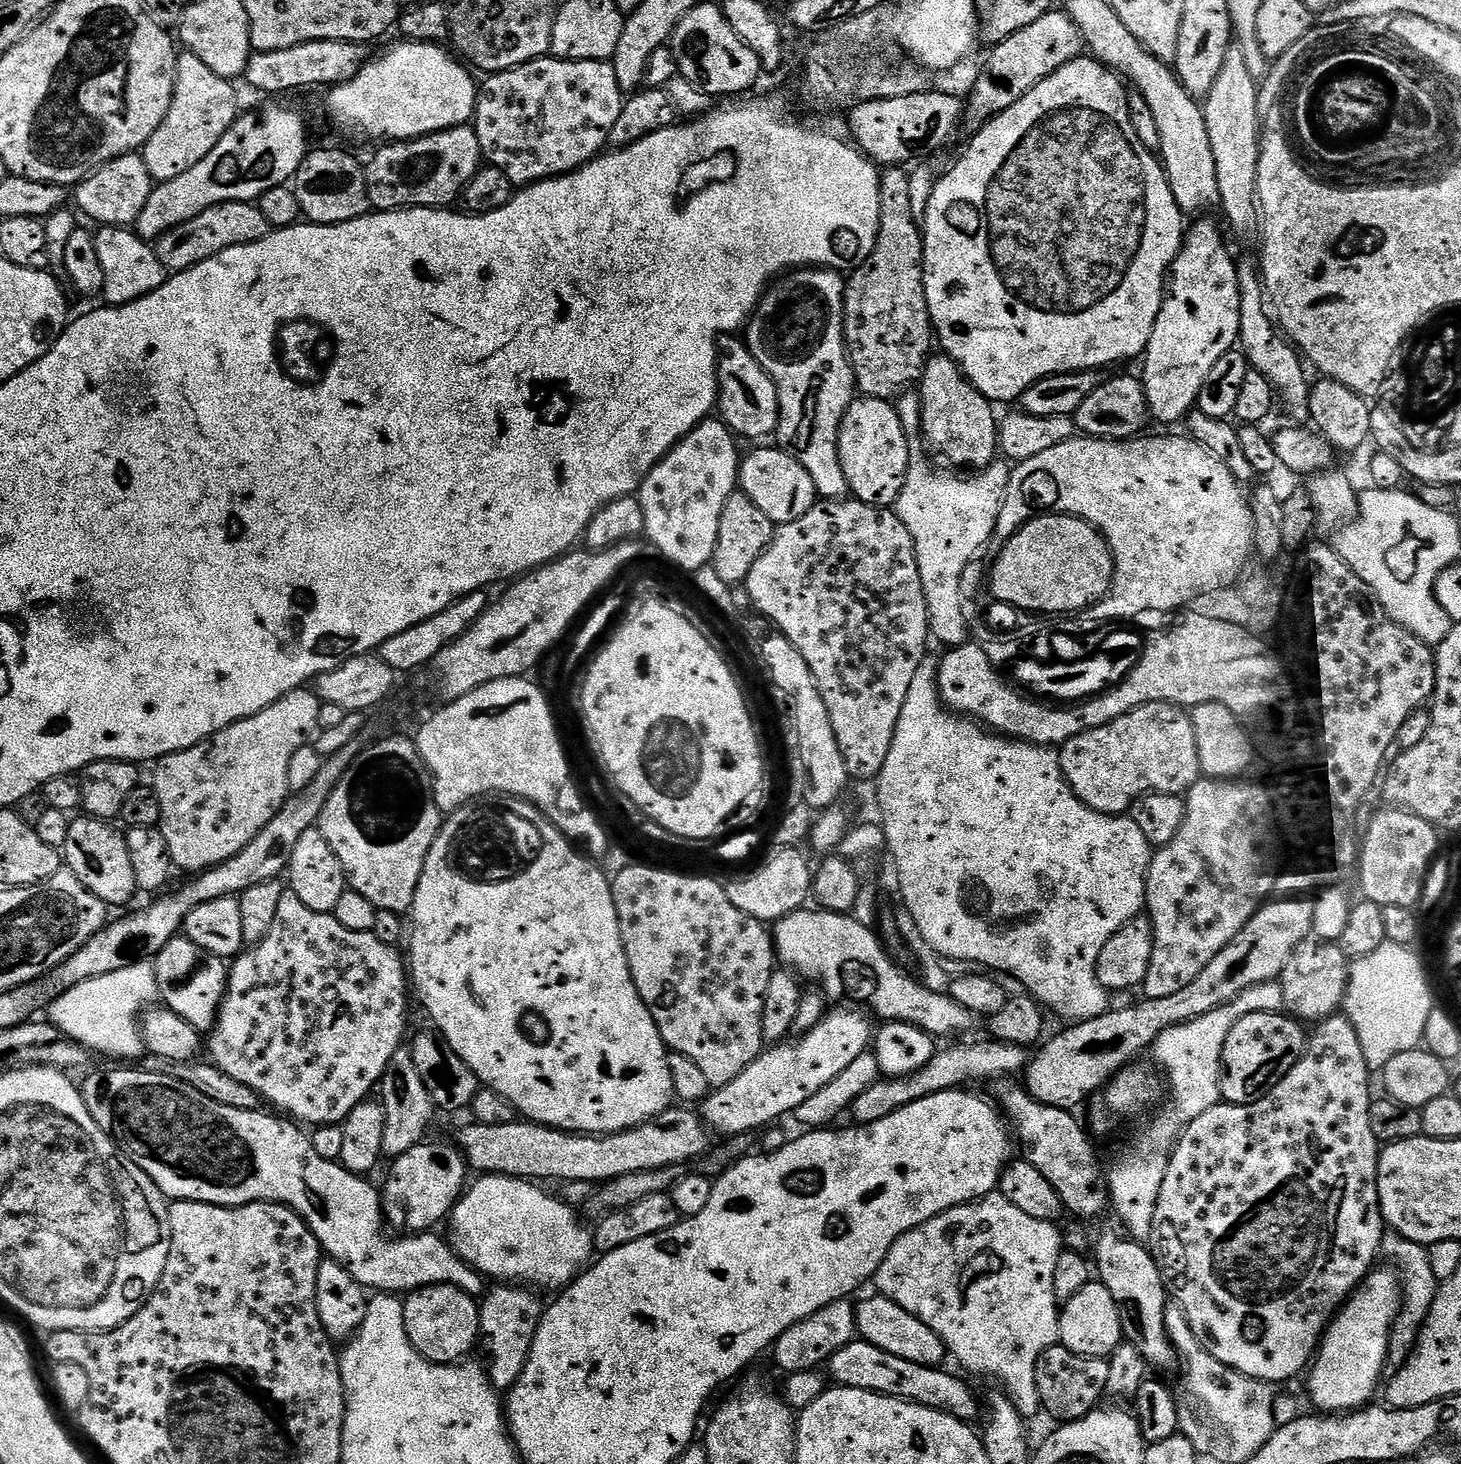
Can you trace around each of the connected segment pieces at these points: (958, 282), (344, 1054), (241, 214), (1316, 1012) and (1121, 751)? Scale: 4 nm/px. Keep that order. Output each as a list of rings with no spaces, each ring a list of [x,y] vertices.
[[[1081,54],[1077,60],[1066,62],[1066,66],[1062,66],[1062,70],[1054,70],[1054,74],[1050,74],[1050,78],[1042,78],[1042,82],[1038,82],[1038,86],[1026,93],[1022,98],[1018,98],[1018,102],[1014,102],[1014,106],[1010,106],[1010,110],[1006,110],[1002,114],[998,114],[994,119],[989,120],[979,132],[971,137],[972,140],[968,144],[968,149],[960,156],[960,161],[937,182],[932,188],[932,193],[928,196],[928,209],[923,209],[922,212],[922,231],[924,234],[924,289],[926,290],[926,302],[930,310],[930,318],[934,329],[935,339],[940,344],[943,351],[958,365],[967,380],[985,396],[986,399],[993,402],[999,400],[1019,401],[1027,388],[1034,382],[1038,382],[1047,376],[1054,374],[1062,374],[1063,372],[1090,372],[1093,370],[1108,370],[1111,364],[1120,364],[1123,360],[1132,360],[1143,357],[1148,350],[1150,342],[1150,334],[1154,330],[1154,322],[1158,318],[1158,310],[1164,301],[1166,291],[1166,273],[1171,269],[1172,261],[1180,253],[1180,246],[1184,242],[1186,235],[1186,220],[1185,213],[1180,211],[1178,202],[1174,202],[1174,194],[1168,185],[1168,179],[1164,173],[1164,166],[1159,159],[1154,155],[1153,149],[1147,148],[1144,143],[1138,138],[1138,134],[1134,134],[1134,126],[1130,126],[1130,114],[1128,113],[1128,92],[1126,84],[1117,73],[1111,68],[1107,68],[1105,64],[1100,63],[1095,58],[1089,58],[1087,55]]]
[[[285,890],[282,894],[282,903],[278,906],[278,914],[274,917],[274,926],[270,926],[266,938],[262,938],[251,950],[241,951],[240,955],[231,961],[224,1001],[220,1003],[216,1025],[206,1036],[206,1052],[212,1055],[209,1056],[211,1063],[226,1074],[230,1074],[234,1082],[250,1086],[250,1090],[257,1092],[265,1105],[273,1104],[268,1106],[287,1114],[301,1125],[343,1124],[350,1110],[354,1110],[354,1106],[358,1106],[373,1095],[374,1089],[383,1078],[384,1071],[390,1065],[390,1058],[405,1043],[404,1027],[407,1026],[408,1020],[404,1015],[408,1012],[408,996],[410,1000],[410,976],[406,971],[406,960],[401,953],[400,957],[386,941],[379,940],[378,937],[376,932],[346,930],[346,926],[338,922],[335,914],[310,910],[302,906],[302,901],[294,893]]]
[[[239,200],[210,206],[210,210],[202,210],[198,218],[190,218],[190,222],[182,222],[162,234],[159,240],[155,241],[154,247],[162,266],[167,268],[169,273],[175,274],[198,266],[198,262],[206,262],[206,258],[222,254],[222,250],[258,242],[266,238],[269,231],[266,218],[262,218],[262,210],[255,203]]]
[[[1308,937],[1291,952],[1278,981],[1283,994],[1283,1009],[1293,1019],[1317,1024],[1343,1007],[1350,980],[1350,960],[1339,943]]]
[[[1166,702],[1143,704],[1130,710],[1130,714],[1122,714],[1122,718],[1114,718],[1114,722],[1106,722],[1106,726],[1086,730],[1067,740],[1058,755],[1066,782],[1076,797],[1107,816],[1127,813],[1135,800],[1151,792],[1184,796],[1202,778],[1191,715],[1183,707]]]

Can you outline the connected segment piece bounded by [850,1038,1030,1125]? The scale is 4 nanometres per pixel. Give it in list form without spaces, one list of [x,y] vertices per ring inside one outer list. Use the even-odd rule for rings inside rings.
[[[991,1038],[980,1040],[977,1044],[960,1043],[964,1042],[953,1043],[956,1044],[953,1048],[944,1048],[941,1052],[939,1049],[932,1055],[930,1062],[926,1062],[926,1066],[922,1066],[922,1070],[914,1070],[914,1074],[881,1078],[866,1090],[862,1090],[862,1094],[858,1094],[858,1098],[854,1098],[852,1103],[851,1123],[853,1125],[873,1124],[902,1110],[902,1106],[910,1106],[910,1102],[918,1102],[922,1098],[933,1096],[939,1092],[963,1089],[965,1086],[971,1085],[968,1084],[971,1080],[994,1082],[999,1078],[1015,1077],[1015,1072],[1020,1074],[1027,1069],[1030,1059],[1029,1049],[1017,1044]]]

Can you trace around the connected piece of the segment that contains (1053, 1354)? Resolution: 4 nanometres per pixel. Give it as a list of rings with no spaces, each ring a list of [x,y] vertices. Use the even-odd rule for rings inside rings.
[[[1056,1343],[1038,1358],[1038,1366],[1034,1366],[1034,1378],[1038,1382],[1038,1398],[1041,1409],[1056,1419],[1056,1422],[1080,1420],[1086,1414],[1096,1411],[1105,1399],[1108,1387],[1106,1381],[1110,1375],[1110,1366],[1103,1356],[1083,1356],[1074,1354],[1074,1350],[1066,1350],[1062,1343]]]

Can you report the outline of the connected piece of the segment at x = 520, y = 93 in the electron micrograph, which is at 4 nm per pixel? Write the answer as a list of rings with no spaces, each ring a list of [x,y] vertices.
[[[541,58],[531,60],[517,68],[511,68],[505,72],[493,72],[487,77],[488,80],[479,85],[476,93],[476,114],[474,117],[474,127],[478,134],[478,146],[481,157],[491,167],[502,170],[506,178],[514,186],[527,186],[537,184],[539,180],[552,180],[556,176],[564,176],[568,172],[576,172],[583,164],[589,164],[609,147],[610,129],[616,125],[618,114],[622,114],[626,94],[618,86],[618,74],[614,74],[614,66],[611,62],[603,60],[557,60],[555,58]]]

